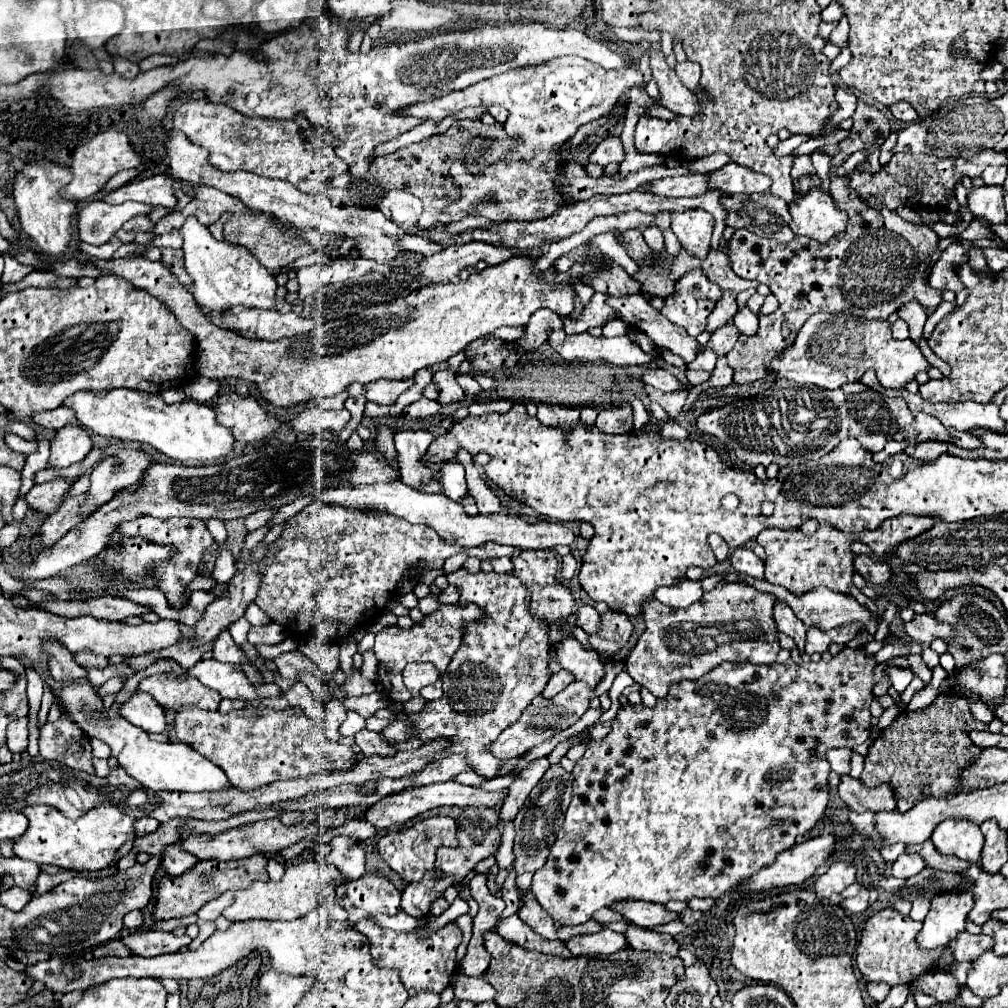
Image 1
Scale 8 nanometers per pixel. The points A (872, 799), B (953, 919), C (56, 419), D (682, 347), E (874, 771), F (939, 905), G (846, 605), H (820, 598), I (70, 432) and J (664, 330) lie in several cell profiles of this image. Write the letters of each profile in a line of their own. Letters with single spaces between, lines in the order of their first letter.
A
B F
C
D J
E
G H
I

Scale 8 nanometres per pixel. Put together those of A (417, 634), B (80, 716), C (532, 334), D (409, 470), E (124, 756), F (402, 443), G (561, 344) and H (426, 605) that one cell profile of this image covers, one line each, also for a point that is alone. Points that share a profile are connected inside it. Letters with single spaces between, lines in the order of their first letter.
A
B E
C
D F
G
H

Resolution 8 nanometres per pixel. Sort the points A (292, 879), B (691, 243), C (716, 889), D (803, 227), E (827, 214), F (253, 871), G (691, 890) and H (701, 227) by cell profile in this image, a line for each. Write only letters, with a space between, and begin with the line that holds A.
A
B H
C G
D E
F

